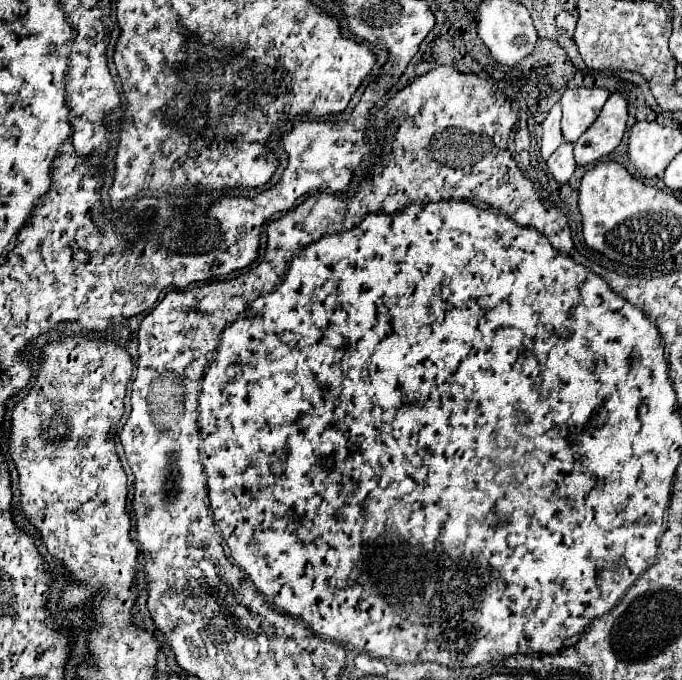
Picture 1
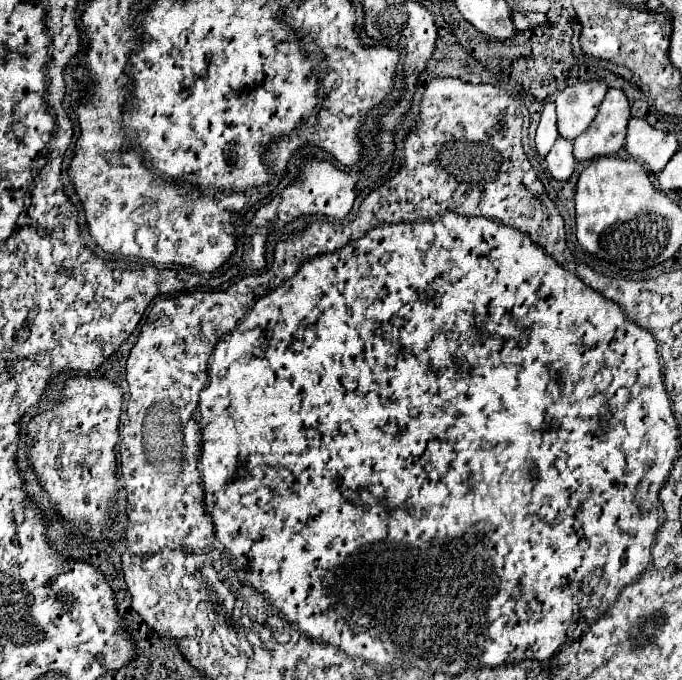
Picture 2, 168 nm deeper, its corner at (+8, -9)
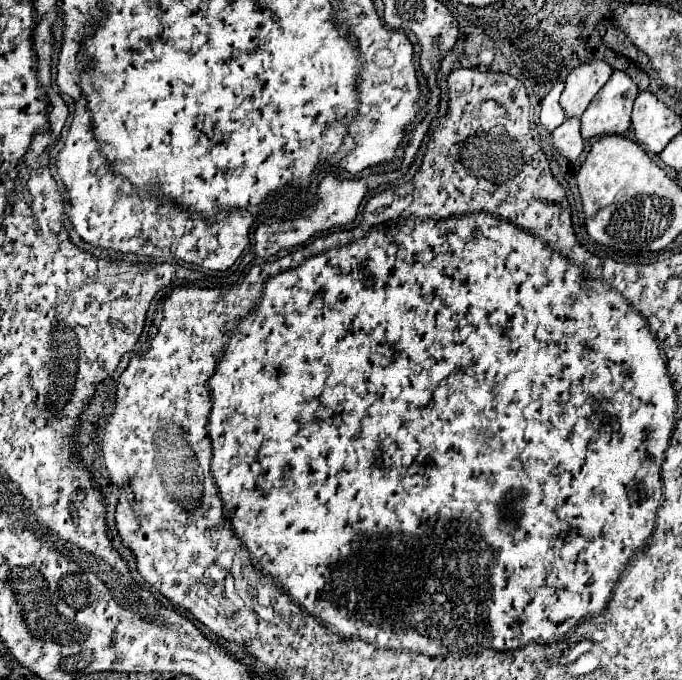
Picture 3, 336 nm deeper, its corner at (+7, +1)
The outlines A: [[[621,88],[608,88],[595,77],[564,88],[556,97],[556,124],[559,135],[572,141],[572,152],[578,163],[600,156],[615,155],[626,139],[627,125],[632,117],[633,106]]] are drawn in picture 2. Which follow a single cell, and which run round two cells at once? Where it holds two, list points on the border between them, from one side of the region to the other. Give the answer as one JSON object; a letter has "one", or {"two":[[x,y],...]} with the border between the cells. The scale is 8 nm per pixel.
{"A":{"two":[[608,88],[588,126],[572,141]]}}

